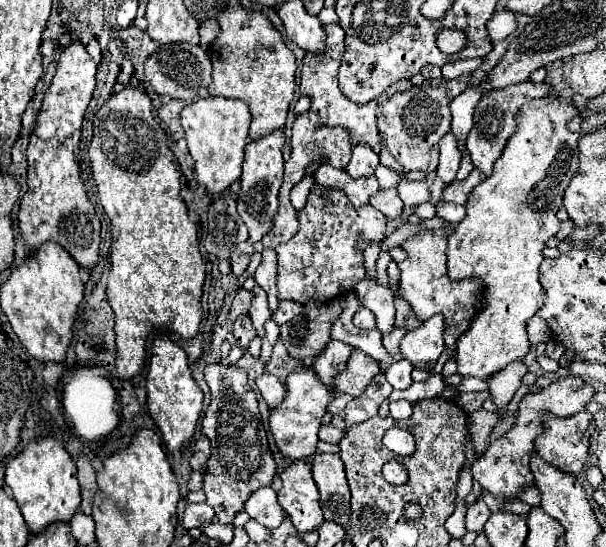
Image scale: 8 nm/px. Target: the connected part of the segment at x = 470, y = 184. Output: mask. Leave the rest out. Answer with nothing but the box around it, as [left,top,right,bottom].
[441,169,487,205]

